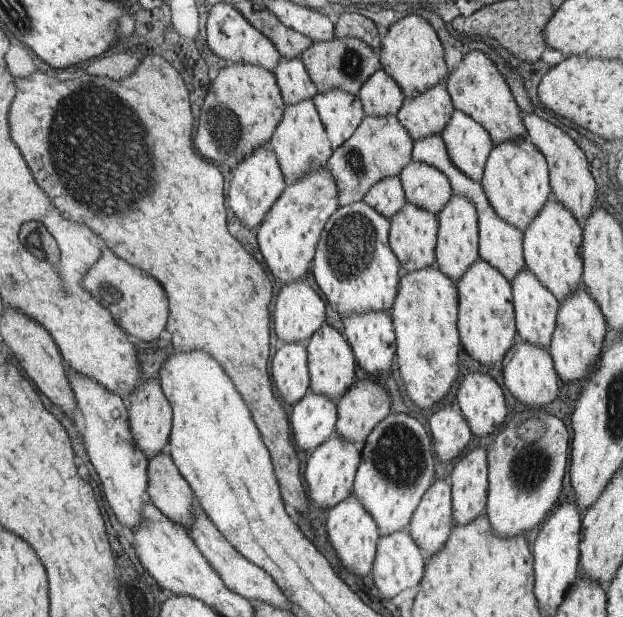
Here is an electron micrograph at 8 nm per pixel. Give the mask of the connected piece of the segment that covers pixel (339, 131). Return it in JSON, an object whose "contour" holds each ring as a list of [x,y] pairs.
{"contour":[[[346,91],[318,92],[313,101],[333,148],[343,145],[359,128],[365,117],[361,100]]]}

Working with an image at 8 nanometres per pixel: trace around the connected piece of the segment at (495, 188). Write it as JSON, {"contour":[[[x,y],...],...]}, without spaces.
{"contour":[[[528,139],[509,141],[494,147],[481,182],[496,214],[522,232],[535,220],[552,194],[546,159]]]}

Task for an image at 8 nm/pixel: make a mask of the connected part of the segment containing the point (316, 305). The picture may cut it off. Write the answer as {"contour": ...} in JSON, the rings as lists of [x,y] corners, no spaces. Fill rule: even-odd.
{"contour":[[[304,281],[280,285],[275,304],[275,329],[279,343],[303,343],[324,325],[324,302]]]}

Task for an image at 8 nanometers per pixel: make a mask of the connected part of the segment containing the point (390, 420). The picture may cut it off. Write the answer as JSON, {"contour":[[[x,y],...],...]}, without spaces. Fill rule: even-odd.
{"contour":[[[399,413],[388,415],[382,422],[372,429],[365,444],[361,447],[362,460],[358,474],[355,477],[353,492],[362,500],[363,506],[375,518],[381,536],[386,536],[399,530],[408,529],[411,518],[419,506],[419,502],[434,482],[434,456],[432,456],[432,442],[426,428],[408,414]]]}

